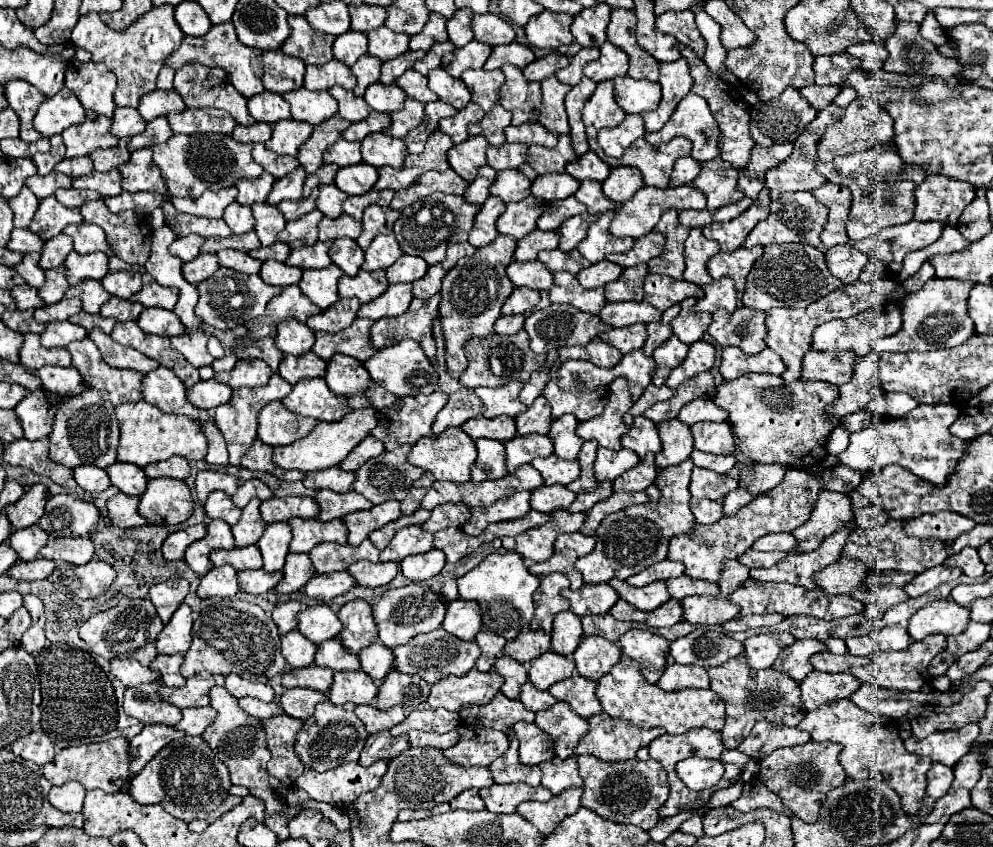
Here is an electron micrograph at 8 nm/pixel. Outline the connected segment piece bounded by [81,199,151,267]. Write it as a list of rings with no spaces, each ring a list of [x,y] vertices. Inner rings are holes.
[[[103,199],[89,201],[81,207],[85,223],[99,225],[115,255],[131,265],[145,265],[151,253],[151,231],[145,217],[127,210],[111,213]]]

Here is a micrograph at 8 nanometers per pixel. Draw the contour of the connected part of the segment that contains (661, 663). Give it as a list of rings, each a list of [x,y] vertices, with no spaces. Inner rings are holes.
[[[631,629],[619,637],[619,645],[627,657],[641,665],[641,673],[649,683],[659,681],[669,655],[669,643],[663,637],[647,629]]]

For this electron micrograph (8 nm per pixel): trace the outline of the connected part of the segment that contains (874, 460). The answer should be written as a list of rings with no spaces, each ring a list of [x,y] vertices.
[[[917,405],[911,413],[901,419],[875,421],[865,429],[859,429],[851,435],[849,447],[837,455],[839,465],[847,465],[855,471],[871,471],[877,465],[899,463],[905,465],[915,475],[933,481],[935,485],[943,485],[947,475],[953,471],[953,465],[963,457],[965,443],[963,439],[951,437],[949,427],[957,419],[957,405]]]

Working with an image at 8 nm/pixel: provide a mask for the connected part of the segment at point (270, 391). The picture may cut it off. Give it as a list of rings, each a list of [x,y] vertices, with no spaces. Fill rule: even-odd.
[[[271,375],[269,383],[265,387],[237,389],[237,391],[233,391],[233,397],[231,397],[229,403],[219,405],[215,409],[215,419],[217,419],[217,425],[219,425],[225,441],[227,441],[227,451],[229,451],[229,463],[231,465],[239,465],[239,459],[245,455],[245,451],[255,441],[255,437],[257,437],[257,417],[259,417],[259,411],[265,407],[265,403],[283,399],[289,391],[291,391],[291,385],[283,377]]]

